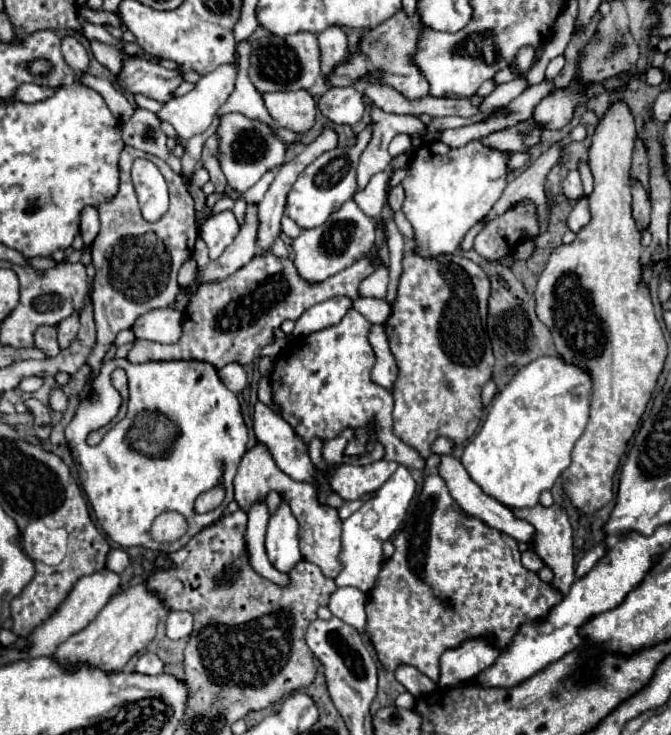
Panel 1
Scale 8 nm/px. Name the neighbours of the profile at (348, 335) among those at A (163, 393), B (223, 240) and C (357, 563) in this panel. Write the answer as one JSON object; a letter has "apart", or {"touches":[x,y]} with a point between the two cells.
{"A":"apart","B":"apart","C":{"touches":[406,467]}}

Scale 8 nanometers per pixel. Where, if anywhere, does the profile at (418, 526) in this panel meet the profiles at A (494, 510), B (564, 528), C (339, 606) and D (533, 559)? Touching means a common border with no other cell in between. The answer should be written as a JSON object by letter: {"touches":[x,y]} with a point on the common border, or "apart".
{"A":{"touches":[471,514]},"B":{"touches":[557,589]},"C":{"touches":[366,617]},"D":{"touches":[525,566]}}

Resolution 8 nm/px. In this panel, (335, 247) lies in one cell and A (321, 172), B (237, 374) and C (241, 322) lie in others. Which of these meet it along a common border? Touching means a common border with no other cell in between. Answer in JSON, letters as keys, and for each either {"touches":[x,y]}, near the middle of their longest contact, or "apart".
{"A":{"touches":[328,217]},"B":"apart","C":{"touches":[330,275]}}

